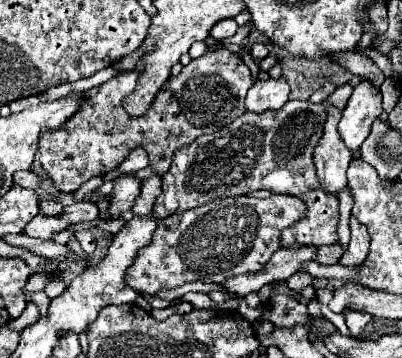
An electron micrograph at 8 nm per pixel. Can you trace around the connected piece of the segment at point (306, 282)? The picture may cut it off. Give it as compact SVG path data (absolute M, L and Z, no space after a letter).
M298 270L298 272L294 272L288 280L276 282L276 284L286 284L290 290L294 290L296 294L300 294L300 292L302 292L302 288L312 286L312 282L314 282L314 276L312 276L312 274L308 274L306 270Z

